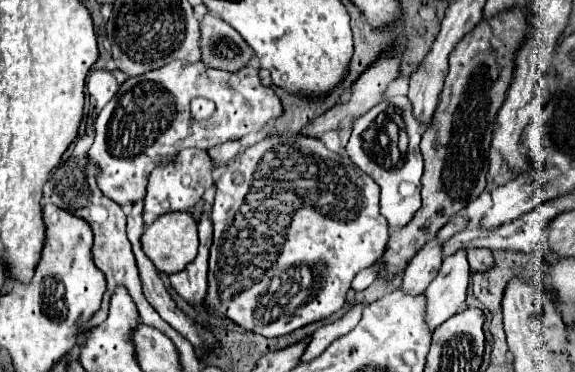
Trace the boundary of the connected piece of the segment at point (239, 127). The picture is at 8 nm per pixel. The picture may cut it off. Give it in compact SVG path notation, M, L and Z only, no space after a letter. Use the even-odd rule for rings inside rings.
M172 61L166 63L164 67L156 71L148 71L142 77L130 77L126 79L118 93L110 99L110 103L102 109L98 115L94 129L94 143L88 151L90 163L98 167L96 183L98 189L110 197L112 201L120 205L132 205L146 195L146 185L148 177L156 167L168 165L178 157L178 151L186 147L198 147L198 149L212 149L216 145L222 145L232 139L242 139L244 135L252 131L264 129L272 119L278 119L284 113L282 101L278 99L276 91L270 85L264 85L260 79L258 69L254 67L244 67L242 71L228 73L228 71L218 71L206 67L202 61L198 63L184 63L184 61ZM192 97L206 97L216 103L218 113L212 115L206 123L194 123L190 119L190 99Z

